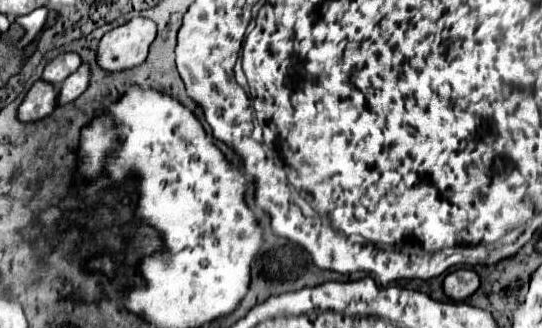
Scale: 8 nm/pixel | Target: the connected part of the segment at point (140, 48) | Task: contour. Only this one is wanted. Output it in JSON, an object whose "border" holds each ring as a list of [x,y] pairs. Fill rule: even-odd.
{"border":[[[132,18],[130,22],[106,32],[96,50],[96,62],[102,70],[116,72],[140,66],[152,40],[156,38],[156,24],[148,18]]]}

